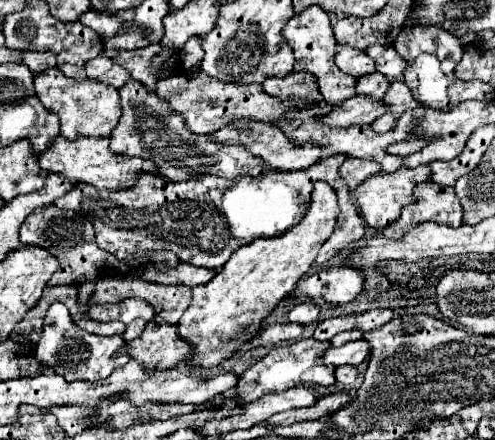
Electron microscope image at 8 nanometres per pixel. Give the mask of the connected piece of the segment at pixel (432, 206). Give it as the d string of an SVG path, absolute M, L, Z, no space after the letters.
M424 181L414 187L414 203L402 209L402 215L394 225L384 229L386 237L402 237L406 229L416 223L436 221L450 227L462 225L462 207L452 187L444 187L436 181Z

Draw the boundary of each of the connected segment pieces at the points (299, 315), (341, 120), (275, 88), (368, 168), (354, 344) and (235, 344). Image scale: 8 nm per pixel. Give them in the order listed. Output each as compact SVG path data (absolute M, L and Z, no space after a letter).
M314 303L294 305L292 311L288 313L288 317L290 317L292 323L300 323L300 325L304 325L304 327L316 323L316 321L318 321L318 315L320 315L320 307L314 305Z
M352 97L336 105L328 115L322 117L322 123L328 127L352 127L352 125L362 125L370 123L376 117L384 113L382 101L370 101L368 97Z
M288 73L286 77L270 77L264 81L266 93L276 97L294 97L296 101L322 101L318 83L312 73Z
M346 157L346 161L338 169L340 177L346 181L350 191L356 185L360 185L366 177L370 177L370 173L378 173L378 171L382 171L382 167L376 161L372 161L372 159L358 159L358 157Z
M366 339L350 341L342 347L330 347L324 351L322 361L326 365L360 365L370 355L370 345Z
M316 181L306 217L298 225L278 237L254 239L244 245L226 265L222 265L222 269L218 269L210 283L192 289L192 301L178 323L180 337L194 347L188 357L192 365L214 367L258 333L262 321L286 295L292 293L300 277L308 273L320 247L332 235L338 213L336 191L326 181Z

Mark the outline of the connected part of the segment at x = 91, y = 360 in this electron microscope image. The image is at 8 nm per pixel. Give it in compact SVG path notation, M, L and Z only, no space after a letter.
M54 303L46 313L44 331L40 343L36 345L36 355L46 367L50 367L56 375L62 375L66 381L98 381L108 377L116 367L124 367L130 361L128 355L118 353L124 347L122 343L124 339L120 335L114 337L90 335L72 321L67 307L62 303Z

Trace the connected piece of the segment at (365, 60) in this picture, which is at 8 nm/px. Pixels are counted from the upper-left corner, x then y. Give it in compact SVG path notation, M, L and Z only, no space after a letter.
M338 43L336 45L336 57L334 57L336 65L340 71L352 75L352 77L362 77L366 73L374 73L376 71L376 65L374 61L364 53L364 51L358 51L346 43Z

